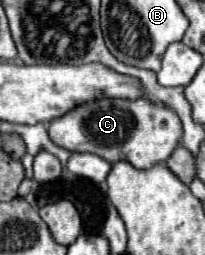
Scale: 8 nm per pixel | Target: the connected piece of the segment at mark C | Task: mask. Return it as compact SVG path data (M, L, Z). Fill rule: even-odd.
M98 98L78 104L60 118L48 124L48 136L54 144L70 152L90 152L110 164L126 160L134 168L150 168L162 164L172 150L180 144L182 124L172 108L148 98Z

